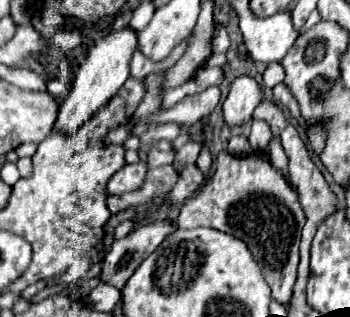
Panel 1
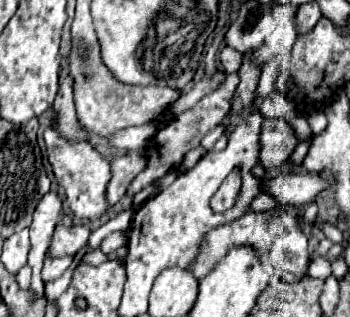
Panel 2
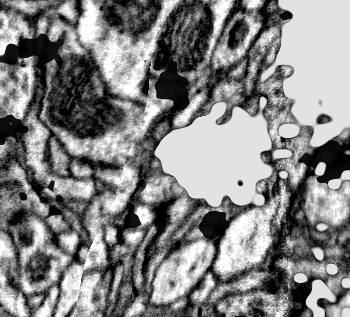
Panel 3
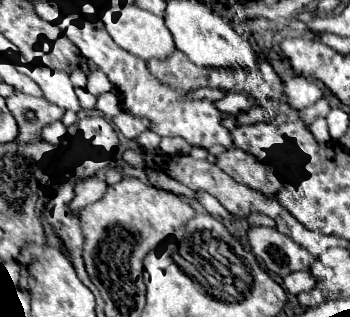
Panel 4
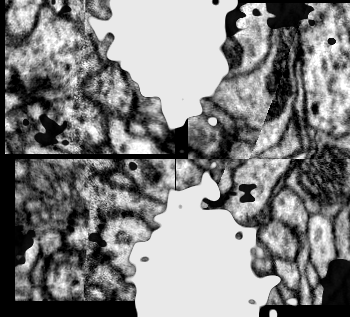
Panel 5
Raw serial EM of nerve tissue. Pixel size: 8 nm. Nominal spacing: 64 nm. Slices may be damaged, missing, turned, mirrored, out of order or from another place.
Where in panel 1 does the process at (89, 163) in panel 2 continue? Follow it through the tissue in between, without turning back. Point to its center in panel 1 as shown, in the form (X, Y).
(243, 97)

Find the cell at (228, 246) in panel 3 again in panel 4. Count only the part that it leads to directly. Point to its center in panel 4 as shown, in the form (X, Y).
(211, 40)

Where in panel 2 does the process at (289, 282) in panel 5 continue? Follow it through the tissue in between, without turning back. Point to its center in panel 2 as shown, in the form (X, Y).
(53, 270)

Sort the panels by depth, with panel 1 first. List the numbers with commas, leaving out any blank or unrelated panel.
1, 3, 4, 5, 2

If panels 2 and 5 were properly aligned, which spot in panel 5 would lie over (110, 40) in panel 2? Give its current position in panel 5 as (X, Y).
(261, 29)

